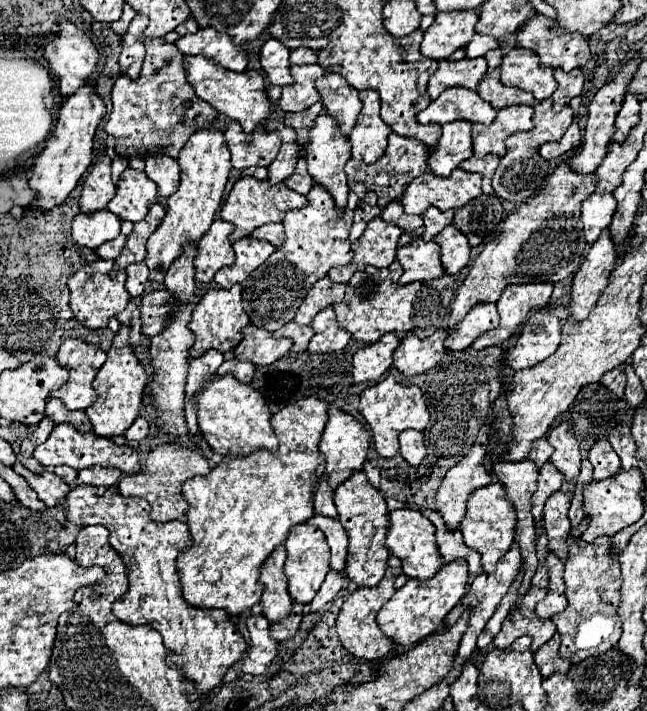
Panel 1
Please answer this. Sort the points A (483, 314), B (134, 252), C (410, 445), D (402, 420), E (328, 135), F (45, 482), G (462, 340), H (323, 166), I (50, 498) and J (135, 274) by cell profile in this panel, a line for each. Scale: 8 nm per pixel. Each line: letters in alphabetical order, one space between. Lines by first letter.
A G
B
C
D
E H
F I
J

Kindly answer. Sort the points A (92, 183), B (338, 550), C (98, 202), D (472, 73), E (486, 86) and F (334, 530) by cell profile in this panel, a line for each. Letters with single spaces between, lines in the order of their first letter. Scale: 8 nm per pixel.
A C
B F
D
E

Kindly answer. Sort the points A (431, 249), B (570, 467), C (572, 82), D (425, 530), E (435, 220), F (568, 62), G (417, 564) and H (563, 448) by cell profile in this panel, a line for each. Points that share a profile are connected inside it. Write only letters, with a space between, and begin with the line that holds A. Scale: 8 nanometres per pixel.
A
B H
C
D G
E
F

